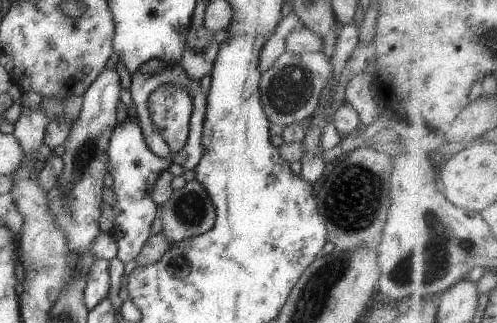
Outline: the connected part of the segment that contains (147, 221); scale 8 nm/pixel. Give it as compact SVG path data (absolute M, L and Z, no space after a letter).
M127 118L113 128L108 146L106 147L107 173L112 176L112 192L116 203L112 205L112 228L109 235L117 244L118 261L126 264L134 260L149 237L149 228L157 214L158 206L150 198L151 184L157 179L160 171L168 168L168 159L159 159L144 144L140 127L136 119Z

